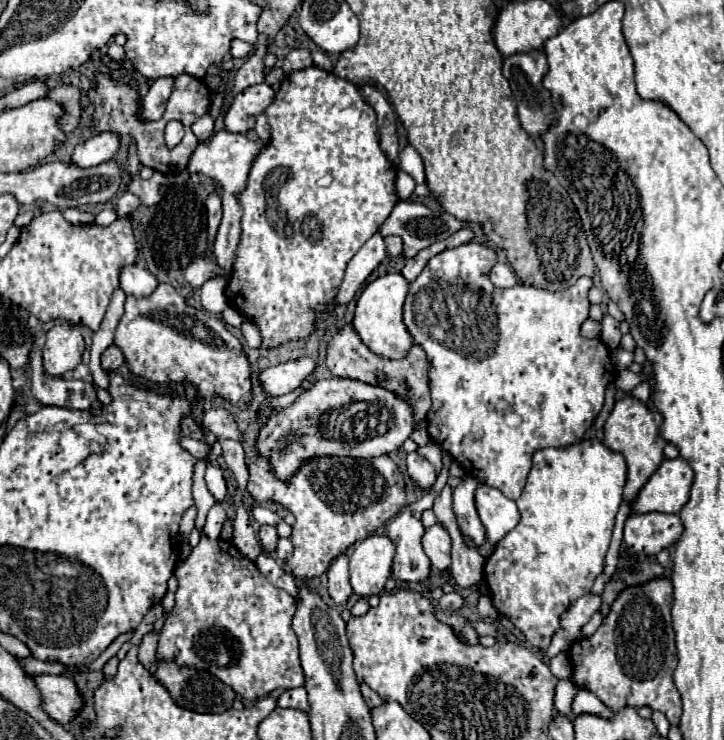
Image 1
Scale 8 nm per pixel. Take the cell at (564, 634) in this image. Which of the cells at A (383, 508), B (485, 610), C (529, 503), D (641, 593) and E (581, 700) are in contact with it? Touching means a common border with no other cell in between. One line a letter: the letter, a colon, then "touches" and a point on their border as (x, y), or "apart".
A: apart
B: apart
C: touches (560, 615)
D: touches (573, 643)
E: apart

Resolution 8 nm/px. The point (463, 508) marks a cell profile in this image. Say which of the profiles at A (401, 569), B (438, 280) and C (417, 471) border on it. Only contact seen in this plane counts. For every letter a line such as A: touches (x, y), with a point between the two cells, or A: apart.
A: apart
B: touches (473, 477)
C: apart

